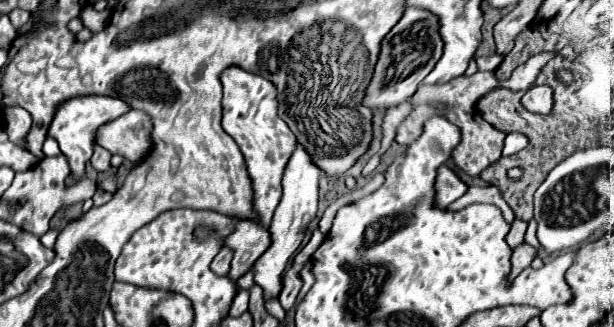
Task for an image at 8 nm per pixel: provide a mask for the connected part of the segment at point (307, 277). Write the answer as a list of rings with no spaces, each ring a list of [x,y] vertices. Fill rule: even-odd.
[[[306,262],[306,266],[304,266],[304,268],[302,268],[302,272],[300,272],[300,278],[302,278],[302,290],[300,290],[300,294],[298,294],[296,304],[300,304],[300,302],[302,302],[304,294],[310,290],[310,286],[312,286],[312,282],[314,282],[314,274],[312,274],[312,262]]]

